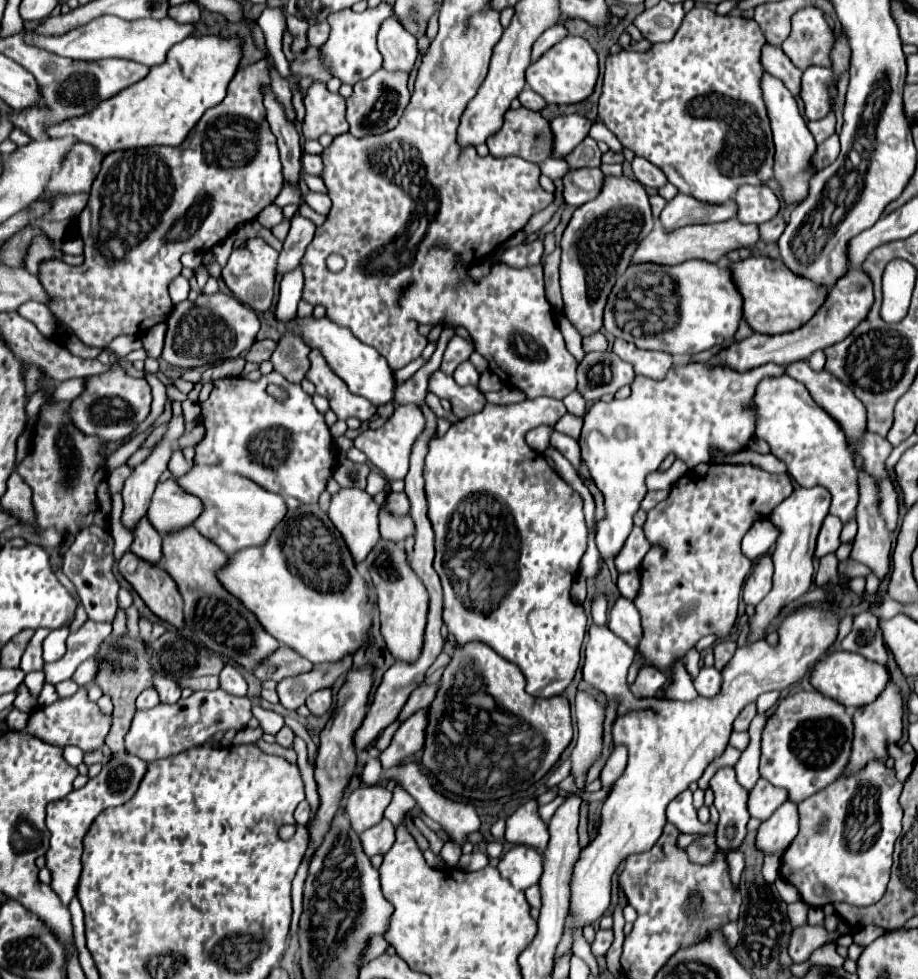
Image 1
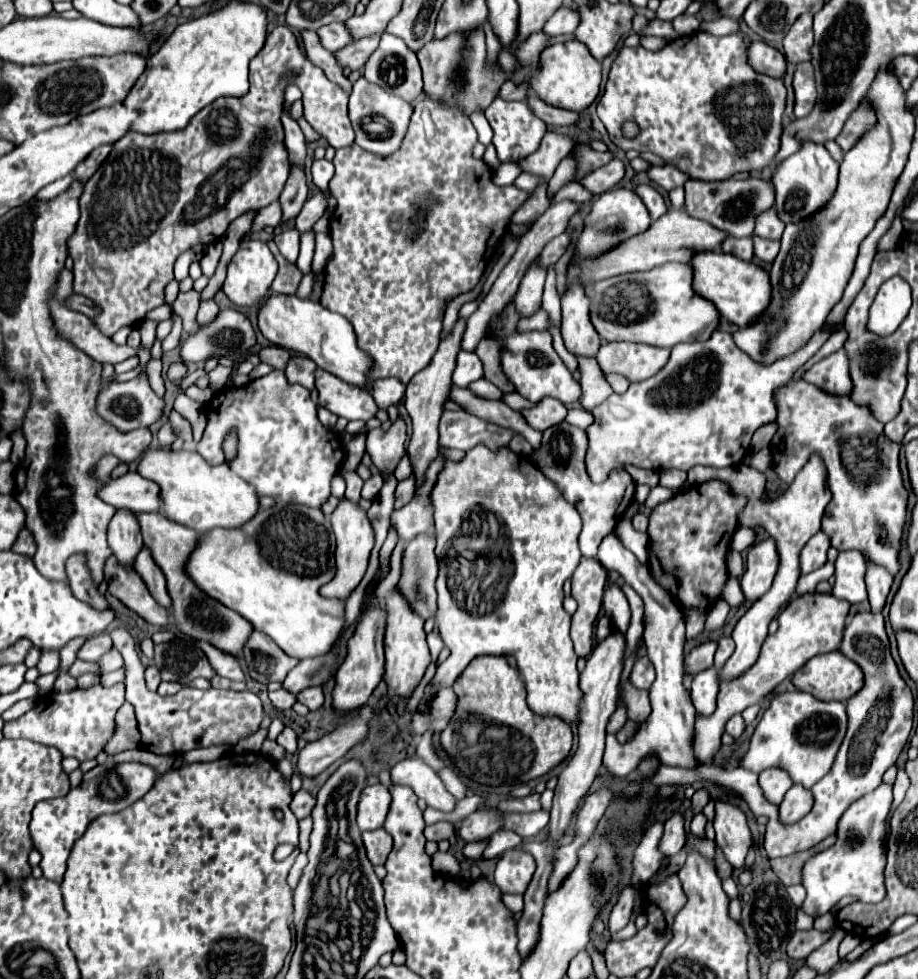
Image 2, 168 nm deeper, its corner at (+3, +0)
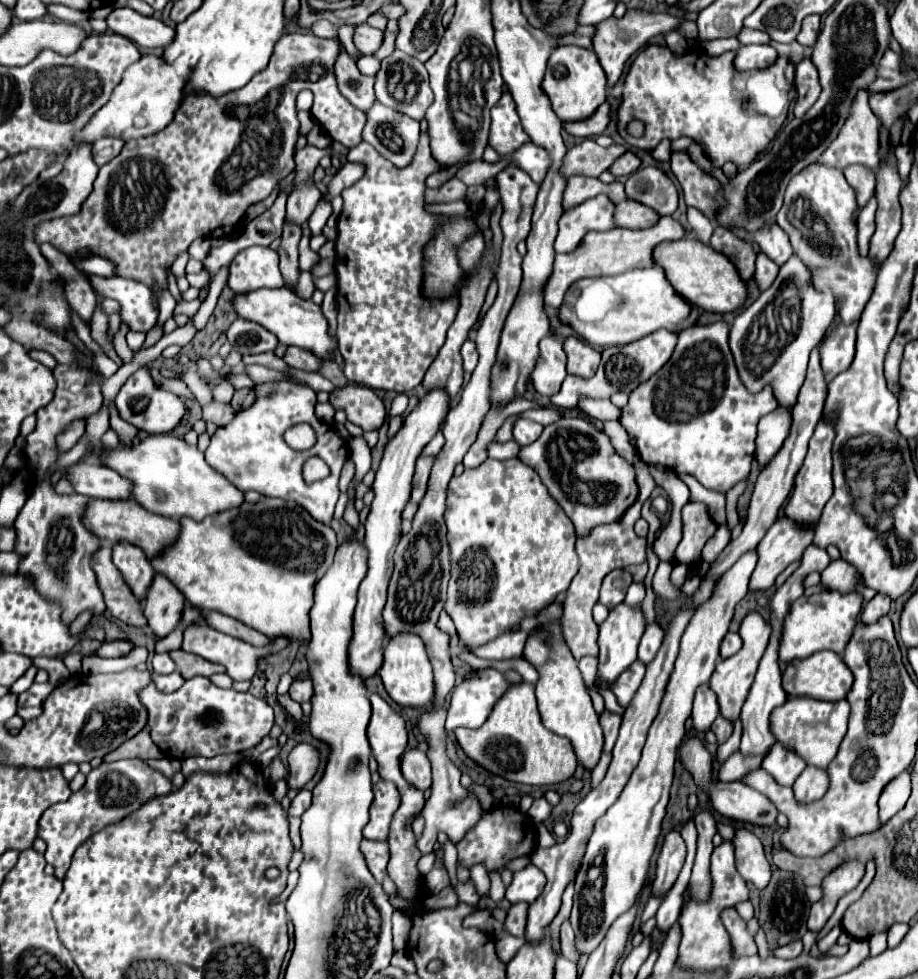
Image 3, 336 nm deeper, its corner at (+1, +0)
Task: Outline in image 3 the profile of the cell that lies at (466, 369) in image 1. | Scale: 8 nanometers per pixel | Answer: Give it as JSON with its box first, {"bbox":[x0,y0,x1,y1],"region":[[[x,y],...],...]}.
{"bbox":[462,340,478,372],"region":[[[466,340],[462,346],[462,358],[464,358],[464,372],[472,372],[478,364],[478,352],[476,352],[476,344],[474,340]]]}

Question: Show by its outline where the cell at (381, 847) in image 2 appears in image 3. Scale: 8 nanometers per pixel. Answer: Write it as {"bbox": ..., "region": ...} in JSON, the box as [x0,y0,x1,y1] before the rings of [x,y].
{"bbox":[362,840,390,882],"region":[[[362,840],[362,852],[364,852],[364,858],[366,858],[366,864],[368,864],[368,870],[374,874],[374,878],[378,882],[384,880],[386,876],[386,864],[388,864],[388,858],[390,858],[390,850],[388,850],[388,842],[382,840]]]}

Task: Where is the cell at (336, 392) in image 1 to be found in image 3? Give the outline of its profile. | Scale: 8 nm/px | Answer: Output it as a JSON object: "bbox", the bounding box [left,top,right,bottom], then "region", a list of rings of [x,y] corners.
{"bbox":[330,384,386,430],"region":[[[346,384],[330,392],[330,404],[334,410],[344,410],[352,424],[364,430],[380,428],[386,416],[384,404],[374,390],[360,384]]]}

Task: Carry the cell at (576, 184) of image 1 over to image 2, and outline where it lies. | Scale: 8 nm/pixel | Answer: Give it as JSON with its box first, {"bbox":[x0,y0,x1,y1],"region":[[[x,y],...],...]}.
{"bbox":[580,158,626,194],"region":[[[614,158],[612,162],[608,162],[606,166],[590,172],[588,176],[584,176],[580,180],[580,184],[584,184],[590,192],[594,194],[602,194],[608,192],[610,188],[614,188],[626,174],[626,166],[620,158]]]}

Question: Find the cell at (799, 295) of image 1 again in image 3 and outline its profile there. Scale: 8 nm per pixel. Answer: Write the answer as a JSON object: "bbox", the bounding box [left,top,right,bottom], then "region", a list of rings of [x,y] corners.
{"bbox":[654,238,748,312],"region":[[[684,238],[676,242],[664,242],[654,250],[656,264],[660,264],[670,284],[676,288],[680,296],[684,296],[690,304],[704,308],[708,312],[734,312],[740,310],[748,298],[746,282],[740,280],[740,272],[736,272],[734,264],[708,244],[700,242],[698,238]]]}

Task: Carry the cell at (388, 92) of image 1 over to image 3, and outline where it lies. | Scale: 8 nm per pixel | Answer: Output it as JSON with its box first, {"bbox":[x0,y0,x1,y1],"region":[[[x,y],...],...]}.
{"bbox":[362,100,420,166],"region":[[[376,100],[366,110],[366,126],[362,140],[372,144],[386,160],[396,166],[410,164],[420,136],[420,122],[396,112]]]}

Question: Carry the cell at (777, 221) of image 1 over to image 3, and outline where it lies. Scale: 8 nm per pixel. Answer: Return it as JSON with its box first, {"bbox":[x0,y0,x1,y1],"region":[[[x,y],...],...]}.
{"bbox":[754,252,778,290],"region":[[[760,252],[758,260],[756,260],[756,274],[754,274],[754,278],[760,284],[760,290],[766,290],[776,276],[778,276],[778,266],[772,264],[772,260],[768,260],[768,256],[764,256],[764,252]]]}

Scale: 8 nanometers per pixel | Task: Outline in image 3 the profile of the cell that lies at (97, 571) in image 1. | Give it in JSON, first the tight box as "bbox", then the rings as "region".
{"bbox":[138,676,274,758],"region":[[[194,676],[172,694],[156,690],[156,684],[140,688],[138,700],[148,712],[148,728],[152,742],[168,758],[190,758],[190,756],[218,756],[230,752],[242,752],[254,748],[274,726],[272,706],[250,692],[222,690],[204,676]]]}

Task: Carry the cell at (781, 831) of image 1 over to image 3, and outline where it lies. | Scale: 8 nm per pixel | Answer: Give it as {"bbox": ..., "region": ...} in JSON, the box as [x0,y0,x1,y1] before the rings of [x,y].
{"bbox":[792,768,828,804],"region":[[[806,768],[798,780],[792,786],[794,796],[800,804],[810,804],[820,800],[826,790],[828,790],[828,774],[826,770],[818,770],[818,768]]]}

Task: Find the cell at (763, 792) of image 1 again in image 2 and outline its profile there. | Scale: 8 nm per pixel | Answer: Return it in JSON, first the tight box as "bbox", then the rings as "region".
{"bbox":[760,768,794,804],"region":[[[766,768],[766,770],[760,772],[760,786],[764,790],[764,796],[770,802],[780,804],[782,798],[784,798],[784,792],[788,792],[788,788],[792,784],[794,782],[790,780],[788,772],[782,770],[782,768]]]}

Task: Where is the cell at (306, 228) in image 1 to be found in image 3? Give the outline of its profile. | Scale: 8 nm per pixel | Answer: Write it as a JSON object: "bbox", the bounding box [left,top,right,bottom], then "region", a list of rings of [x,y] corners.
{"bbox":[326,162,364,202],"region":[[[346,162],[346,164],[338,170],[338,174],[332,176],[332,180],[330,180],[330,184],[328,184],[328,190],[326,190],[328,202],[332,202],[336,196],[340,196],[344,188],[350,188],[362,174],[364,174],[364,166]]]}

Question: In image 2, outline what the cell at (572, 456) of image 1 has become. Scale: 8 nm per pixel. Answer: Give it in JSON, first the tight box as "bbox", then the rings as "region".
{"bbox":[530,422,636,556],"region":[[[560,422],[544,430],[542,444],[538,450],[532,450],[530,460],[536,464],[538,470],[542,470],[542,474],[550,482],[554,482],[560,494],[578,510],[578,514],[582,516],[582,524],[584,524],[580,538],[578,538],[580,550],[584,556],[596,556],[598,546],[604,540],[604,536],[608,536],[614,530],[614,526],[622,520],[626,510],[632,506],[636,484],[624,468],[612,470],[606,482],[594,484],[586,472],[586,460],[584,460],[586,452],[588,452],[586,430],[572,426],[568,422]]]}

